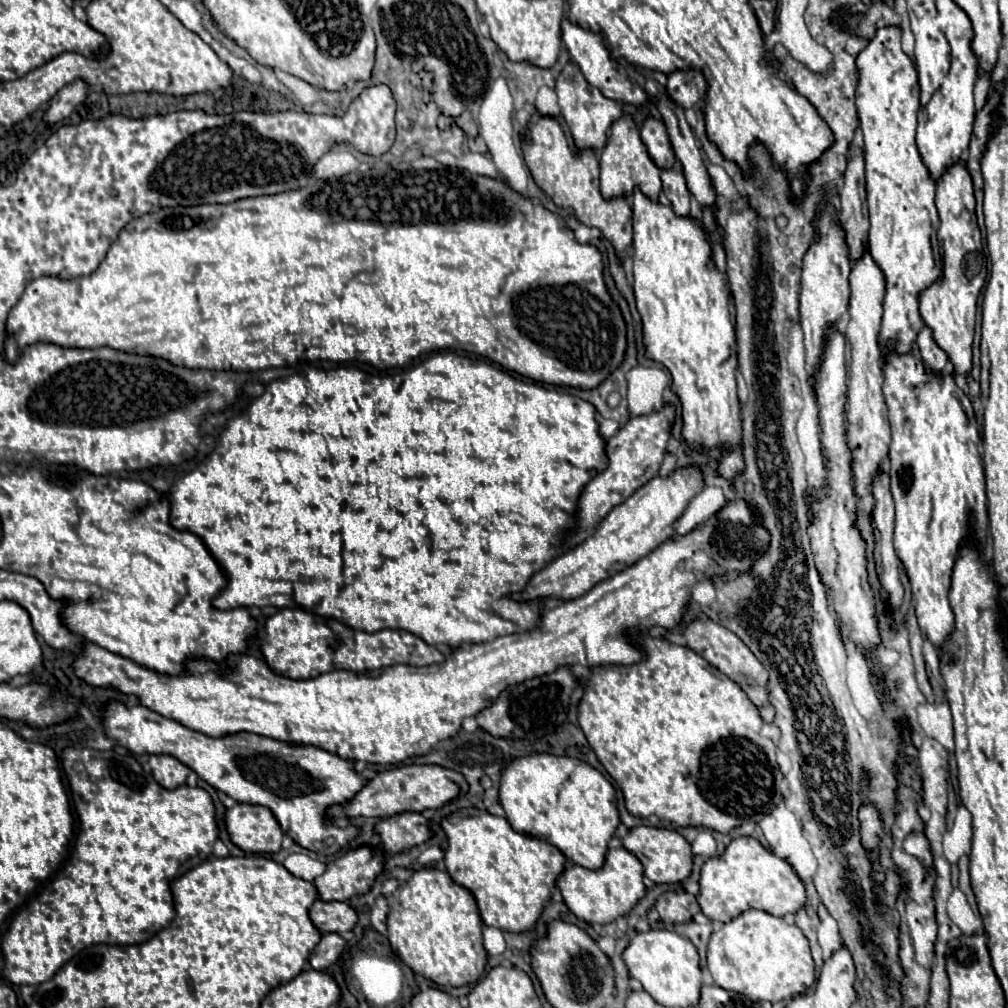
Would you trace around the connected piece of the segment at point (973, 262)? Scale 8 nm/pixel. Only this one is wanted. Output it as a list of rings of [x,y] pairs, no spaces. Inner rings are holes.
[[[958,163],[950,167],[936,183],[936,209],[940,215],[938,241],[942,245],[942,277],[928,291],[920,295],[920,315],[924,325],[932,331],[938,347],[954,365],[954,377],[968,377],[972,371],[972,341],[976,325],[976,301],[984,287],[988,263],[982,249],[982,235],[974,213],[976,201],[972,193],[972,179]]]

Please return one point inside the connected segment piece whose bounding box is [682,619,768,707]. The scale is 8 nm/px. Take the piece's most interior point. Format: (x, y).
(717, 645)

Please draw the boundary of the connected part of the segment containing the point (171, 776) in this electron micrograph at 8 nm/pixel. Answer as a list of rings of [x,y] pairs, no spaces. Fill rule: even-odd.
[[[150,755],[150,771],[164,789],[176,789],[186,783],[190,769],[172,755]]]

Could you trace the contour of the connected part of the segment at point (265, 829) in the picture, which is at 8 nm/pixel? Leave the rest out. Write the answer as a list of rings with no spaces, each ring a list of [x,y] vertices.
[[[238,803],[226,811],[230,841],[244,853],[278,853],[282,831],[270,809]]]

